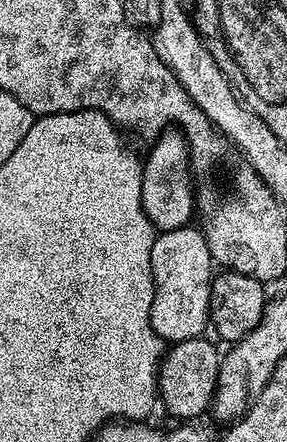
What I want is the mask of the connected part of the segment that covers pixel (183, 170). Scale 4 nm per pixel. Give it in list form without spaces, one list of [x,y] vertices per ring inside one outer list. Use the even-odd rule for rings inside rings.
[[[166,129],[156,136],[153,148],[149,151],[149,156],[144,156],[141,169],[141,200],[143,209],[147,217],[153,222],[154,228],[158,232],[179,229],[190,226],[192,217],[195,215],[195,195],[193,199],[193,175],[191,170],[191,156],[189,154],[189,144],[185,142],[185,136],[177,129]]]

